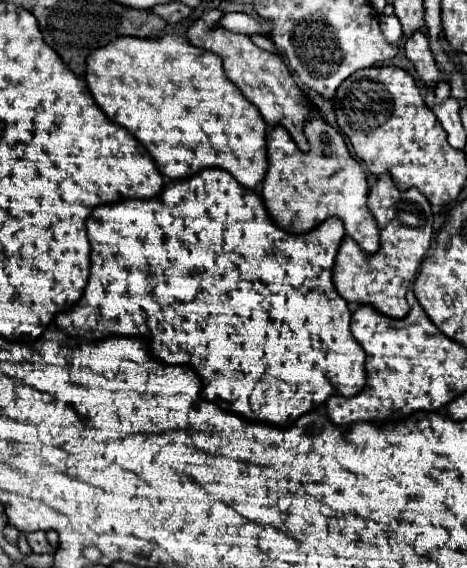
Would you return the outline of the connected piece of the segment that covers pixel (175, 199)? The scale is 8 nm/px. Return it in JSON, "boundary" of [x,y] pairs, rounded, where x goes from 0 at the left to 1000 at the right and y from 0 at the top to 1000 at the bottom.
{"boundary":[[[433,298],[407,315],[373,319],[347,333],[347,340],[317,354],[266,350],[257,357],[206,364],[193,386],[184,389],[188,421],[193,421],[193,491],[180,509],[176,526],[150,540],[150,548],[120,558],[120,569],[133,583],[141,576],[163,576],[167,590],[180,597],[223,597],[223,593],[300,593],[313,597],[317,618],[330,632],[360,643],[403,643],[433,667],[433,702],[450,702],[467,710],[475,720],[527,734],[531,745],[574,745],[591,752],[621,752],[630,741],[660,724],[681,720],[702,699],[719,695],[728,685],[732,699],[758,699],[779,685],[784,653],[779,636],[784,621],[767,607],[767,600],[749,586],[749,540],[745,533],[715,512],[711,498],[711,470],[724,445],[724,435],[737,421],[737,400],[719,386],[702,386],[681,396],[672,407],[655,414],[612,414],[612,407],[595,407],[587,393],[578,393],[570,364],[561,364],[561,350],[544,336],[527,336],[488,301],[471,298]]]}

